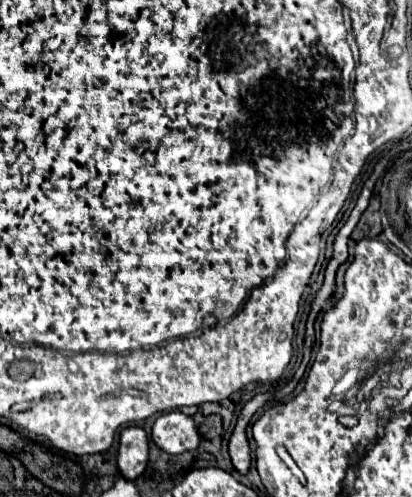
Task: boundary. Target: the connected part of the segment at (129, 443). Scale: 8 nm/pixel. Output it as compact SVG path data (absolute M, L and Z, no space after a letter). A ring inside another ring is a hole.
M126 427L120 433L120 449L118 449L118 469L126 479L136 479L144 473L148 465L148 435L140 427Z

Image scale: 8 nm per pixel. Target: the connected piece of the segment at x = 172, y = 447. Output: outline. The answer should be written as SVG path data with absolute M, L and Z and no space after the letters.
M172 411L156 419L152 427L152 441L168 454L175 451L190 451L200 445L200 433L192 417Z

